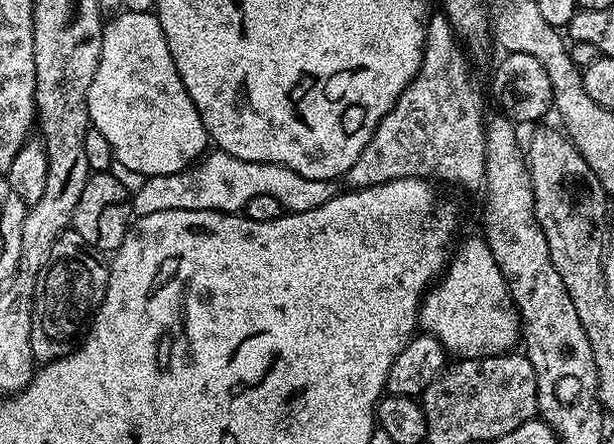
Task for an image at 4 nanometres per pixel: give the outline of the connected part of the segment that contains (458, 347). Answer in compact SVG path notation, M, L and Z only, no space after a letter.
M483 236L468 237L455 248L439 285L440 289L432 287L425 294L417 322L421 330L437 338L449 354L467 358L496 356L515 346L513 343L515 339L517 342L522 329L520 313Z

